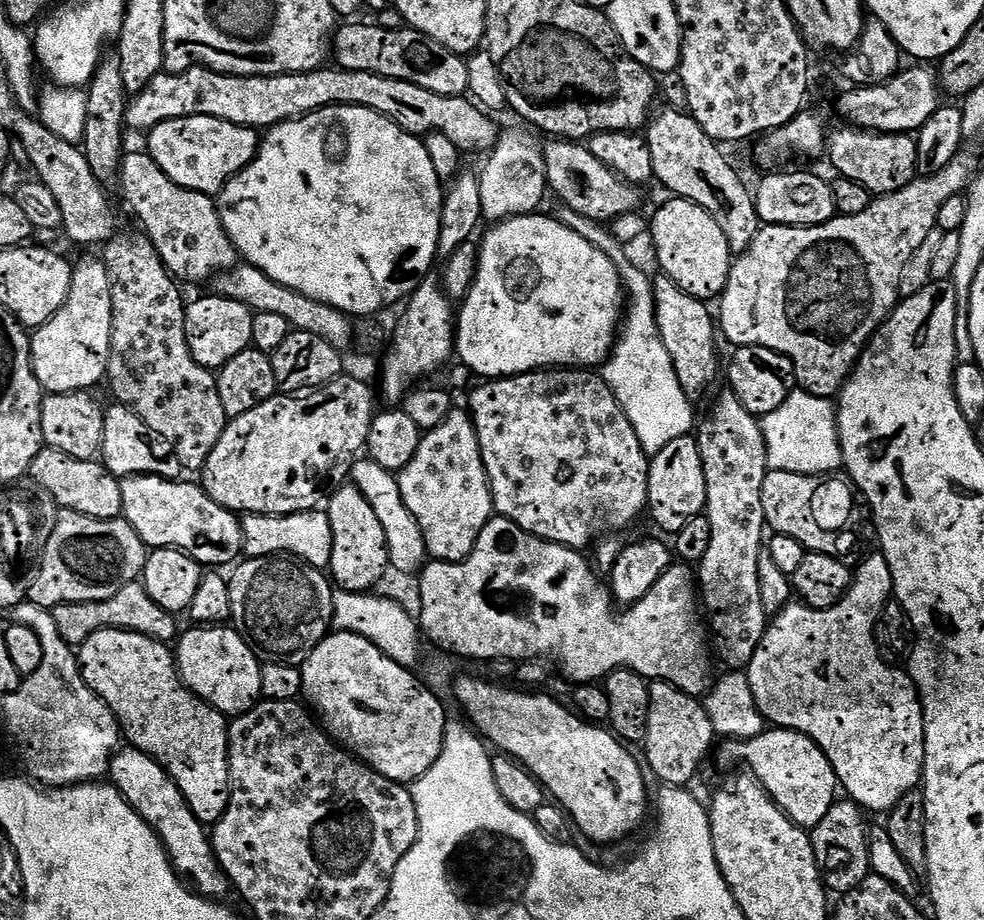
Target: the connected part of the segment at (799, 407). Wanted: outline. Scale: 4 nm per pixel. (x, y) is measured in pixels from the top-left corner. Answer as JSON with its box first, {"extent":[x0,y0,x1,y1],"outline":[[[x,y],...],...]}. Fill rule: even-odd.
{"extent":[762,390,844,476],"outline":[[[797,390],[770,414],[762,418],[768,467],[774,472],[806,474],[807,476],[826,476],[836,474],[844,468],[844,455],[840,445],[840,432],[836,428],[836,404],[829,397],[815,396],[803,390]]]}

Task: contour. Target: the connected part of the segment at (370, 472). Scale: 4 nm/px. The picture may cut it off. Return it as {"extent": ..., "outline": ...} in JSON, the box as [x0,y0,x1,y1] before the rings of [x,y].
{"extent":[351,458,429,573],"outline":[[[361,458],[352,466],[351,483],[356,483],[356,488],[361,492],[363,503],[374,509],[378,522],[382,522],[382,530],[386,530],[388,543],[388,562],[393,569],[400,572],[419,573],[429,559],[426,542],[422,538],[422,526],[414,522],[414,514],[406,510],[406,502],[402,502],[402,490],[397,473],[378,466],[370,458]]]}

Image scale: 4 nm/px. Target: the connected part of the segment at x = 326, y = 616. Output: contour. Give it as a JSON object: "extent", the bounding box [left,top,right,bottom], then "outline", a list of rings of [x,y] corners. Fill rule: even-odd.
{"extent":[228,554,334,661],"outline":[[[273,554],[241,559],[232,570],[228,582],[231,623],[261,657],[295,661],[295,656],[303,657],[329,634],[332,626],[330,598],[334,588],[321,569],[303,560]]]}

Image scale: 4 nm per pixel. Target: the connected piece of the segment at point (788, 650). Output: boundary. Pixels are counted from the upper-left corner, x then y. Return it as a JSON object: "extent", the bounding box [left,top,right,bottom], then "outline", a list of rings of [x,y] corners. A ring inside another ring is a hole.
{"extent":[746,550,924,814],"outline":[[[879,550],[869,551],[855,565],[852,574],[852,585],[849,586],[848,593],[834,606],[810,608],[799,599],[792,599],[786,609],[788,632],[765,631],[760,648],[754,654],[754,658],[748,663],[746,669],[750,690],[754,690],[754,702],[758,706],[760,713],[763,714],[765,721],[769,725],[786,728],[789,732],[801,732],[803,736],[813,740],[822,750],[822,754],[826,754],[826,758],[836,775],[839,787],[843,791],[844,788],[848,791],[845,792],[847,799],[853,800],[869,813],[881,812],[881,814],[891,812],[893,806],[898,802],[898,798],[902,798],[902,794],[913,791],[921,783],[924,774],[924,708],[920,704],[920,693],[916,691],[916,685],[912,683],[911,675],[905,669],[903,672],[900,668],[892,668],[896,666],[885,660],[880,655],[879,648],[876,647],[876,620],[880,617],[880,612],[884,609],[885,604],[893,599],[893,596],[892,575],[884,553]]]}

